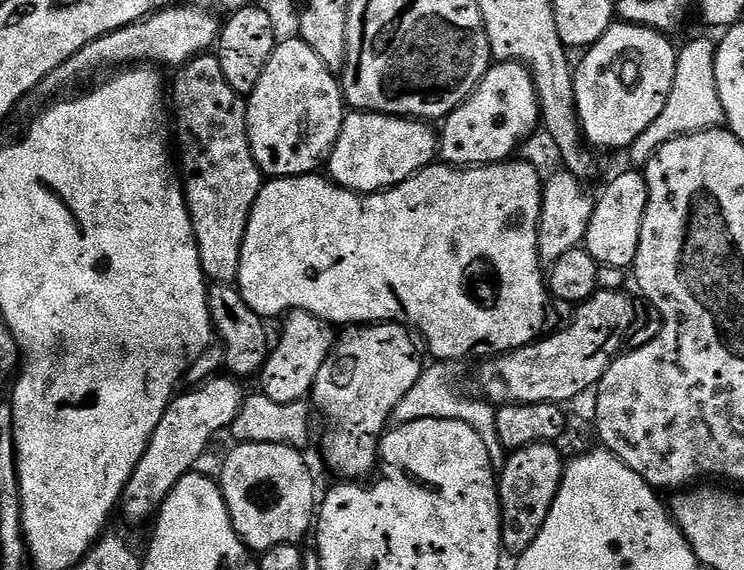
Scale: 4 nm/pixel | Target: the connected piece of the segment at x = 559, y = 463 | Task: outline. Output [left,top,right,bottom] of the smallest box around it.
[498,443,565,554]

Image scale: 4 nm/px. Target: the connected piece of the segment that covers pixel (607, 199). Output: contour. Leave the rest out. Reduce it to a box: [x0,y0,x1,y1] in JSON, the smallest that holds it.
[583,170,648,270]

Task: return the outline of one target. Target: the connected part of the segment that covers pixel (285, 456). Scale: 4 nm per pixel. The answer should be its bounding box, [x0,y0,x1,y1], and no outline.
[218,443,318,552]

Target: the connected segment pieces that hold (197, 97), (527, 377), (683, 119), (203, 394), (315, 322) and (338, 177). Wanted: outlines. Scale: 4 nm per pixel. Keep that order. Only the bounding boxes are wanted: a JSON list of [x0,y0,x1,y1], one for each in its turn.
[[170,54,266,284],[480,289,636,406],[626,40,725,166],[119,374,246,524],[258,312,338,402],[326,110,438,194]]

